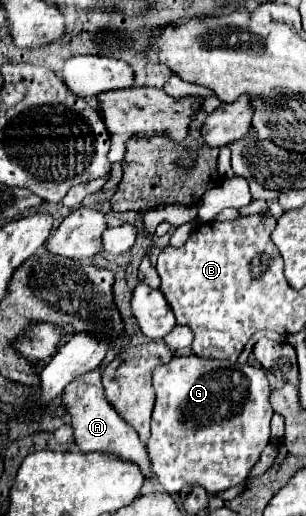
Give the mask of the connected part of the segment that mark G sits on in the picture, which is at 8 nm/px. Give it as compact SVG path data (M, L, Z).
M174 356L170 362L152 372L156 404L152 412L152 434L146 444L152 472L162 484L164 492L178 494L186 484L198 484L212 496L220 490L244 482L252 466L260 460L262 450L270 442L270 420L274 410L270 406L270 386L266 372L252 364L232 364L228 360Z

